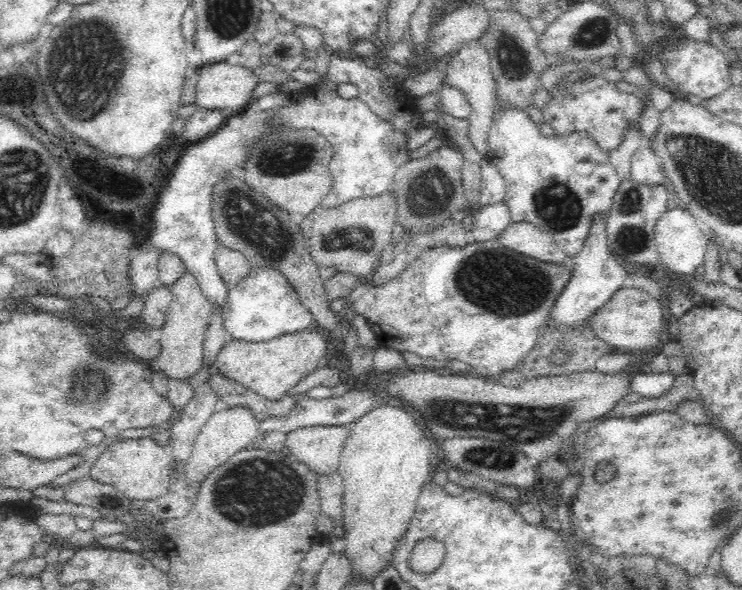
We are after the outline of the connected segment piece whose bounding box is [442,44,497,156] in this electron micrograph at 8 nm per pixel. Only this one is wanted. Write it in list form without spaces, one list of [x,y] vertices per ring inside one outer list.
[[[478,44],[474,47],[462,47],[453,54],[453,59],[447,64],[446,76],[442,78],[450,87],[454,87],[464,95],[466,100],[472,105],[472,112],[467,118],[469,120],[469,139],[474,148],[482,155],[489,152],[488,130],[492,126],[492,112],[496,106],[497,87],[492,80],[492,70],[488,51]]]

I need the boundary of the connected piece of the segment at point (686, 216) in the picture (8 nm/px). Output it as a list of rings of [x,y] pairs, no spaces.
[[[676,207],[668,210],[655,225],[653,234],[659,253],[660,266],[669,268],[676,274],[696,274],[696,268],[703,265],[709,240],[699,228],[696,220],[686,210]]]

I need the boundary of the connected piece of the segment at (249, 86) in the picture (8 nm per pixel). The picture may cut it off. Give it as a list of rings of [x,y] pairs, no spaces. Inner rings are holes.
[[[226,61],[204,64],[199,68],[196,104],[206,110],[244,110],[252,99],[252,90],[259,83],[252,68]]]

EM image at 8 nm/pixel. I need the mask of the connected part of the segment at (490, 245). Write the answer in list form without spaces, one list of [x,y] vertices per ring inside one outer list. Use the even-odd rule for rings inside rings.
[[[492,239],[486,242],[473,242],[464,247],[437,247],[422,252],[422,255],[412,265],[404,269],[402,274],[398,274],[396,278],[388,280],[382,286],[374,286],[368,282],[360,282],[359,276],[350,274],[349,272],[336,273],[333,277],[325,281],[326,296],[332,301],[335,298],[347,297],[348,303],[346,307],[352,317],[354,315],[363,316],[370,329],[374,332],[376,339],[378,339],[379,346],[382,348],[393,348],[400,352],[409,352],[416,356],[423,356],[424,358],[433,358],[434,360],[451,361],[461,360],[472,366],[472,374],[482,377],[495,378],[503,372],[515,370],[519,368],[519,363],[523,358],[536,346],[538,342],[538,330],[542,325],[546,325],[549,312],[558,298],[558,294],[564,290],[564,286],[568,284],[568,278],[572,276],[572,267],[570,263],[553,264],[543,261],[535,260],[528,256],[514,252],[508,248],[502,247],[497,239]]]

